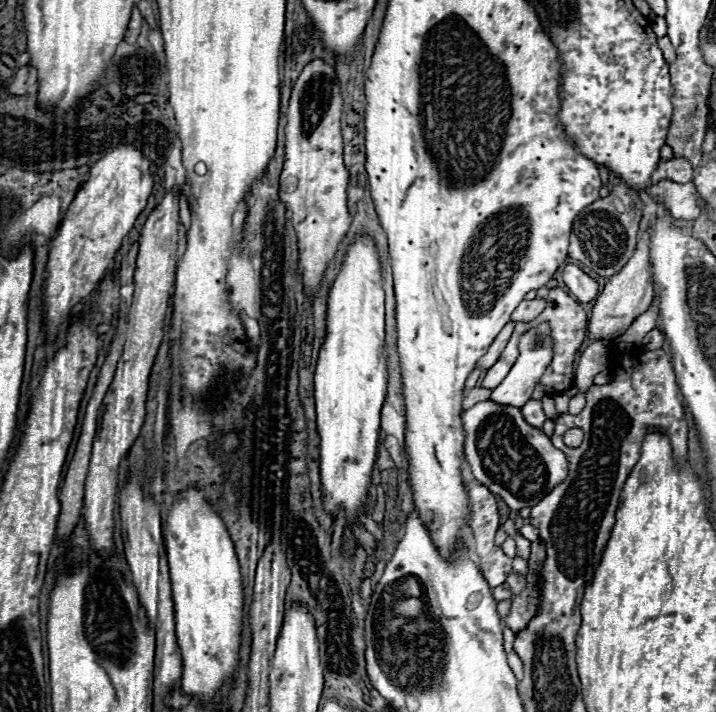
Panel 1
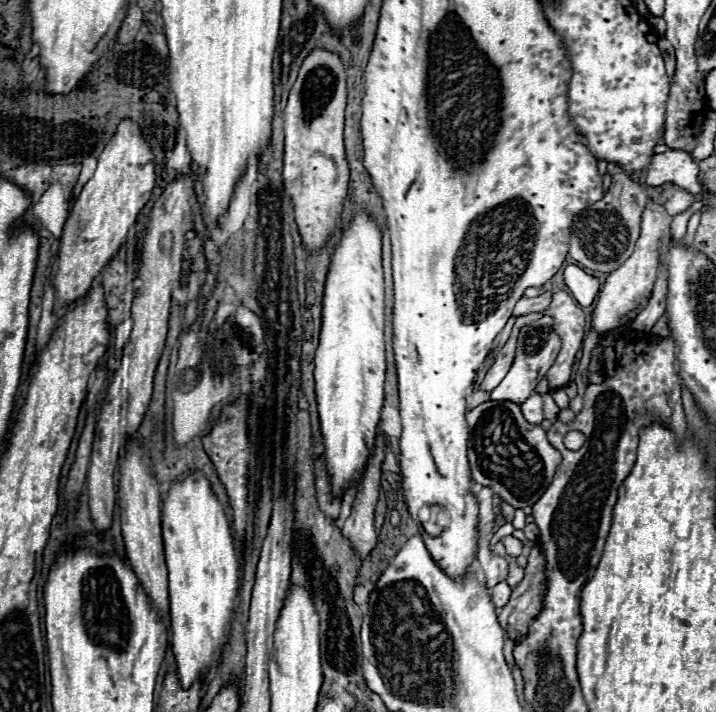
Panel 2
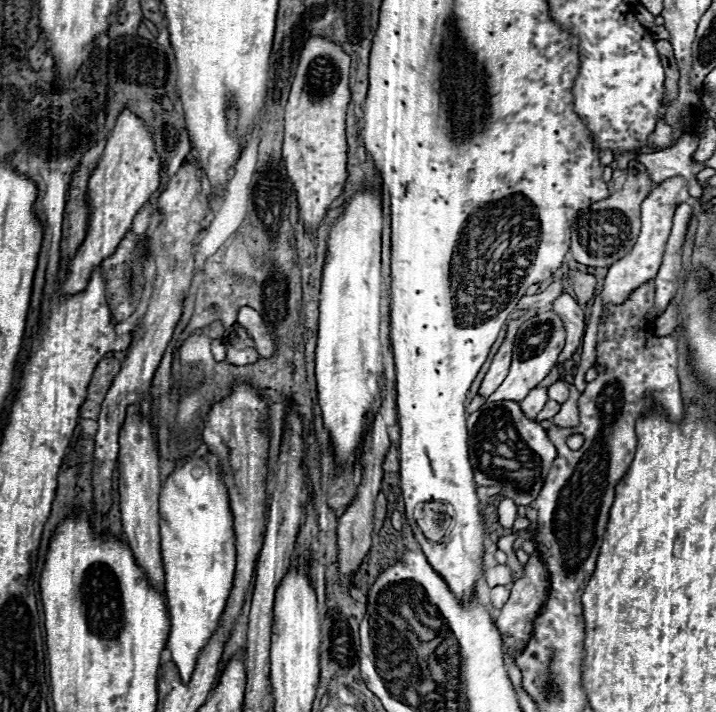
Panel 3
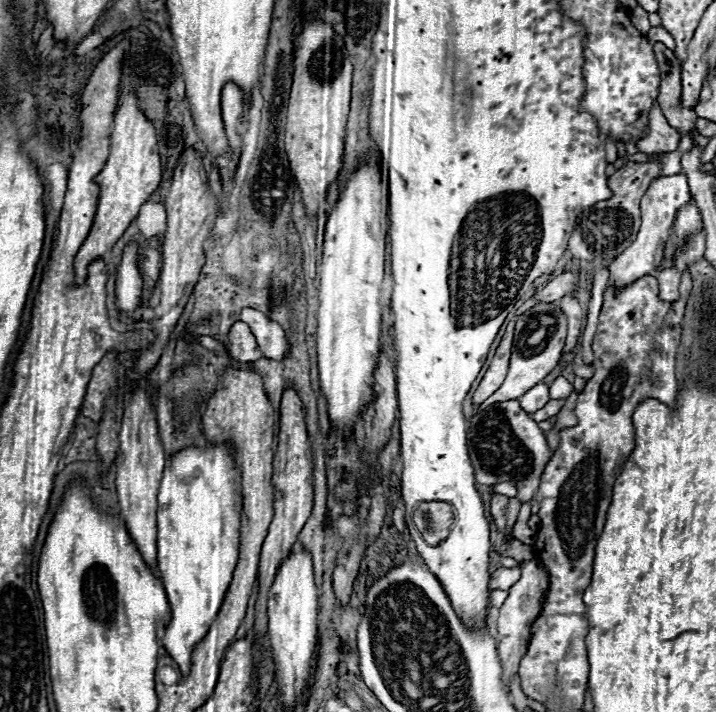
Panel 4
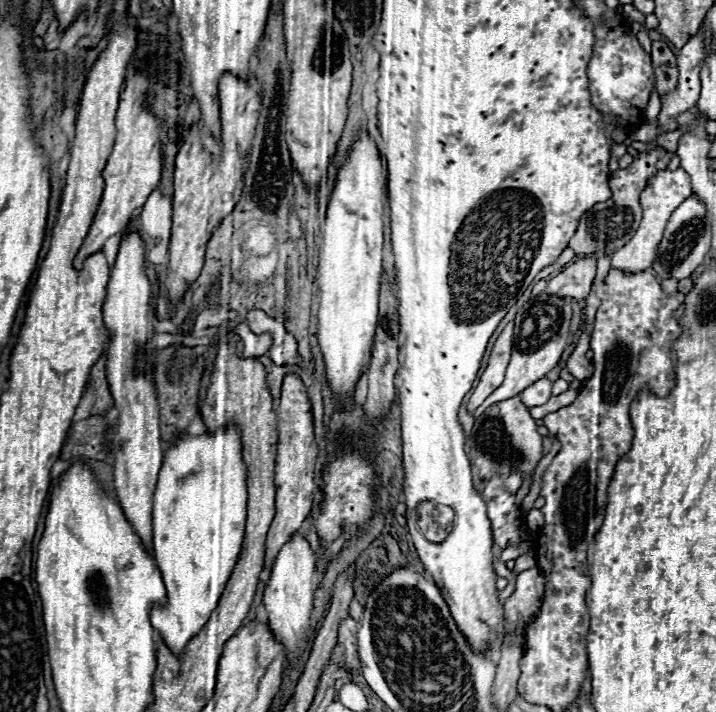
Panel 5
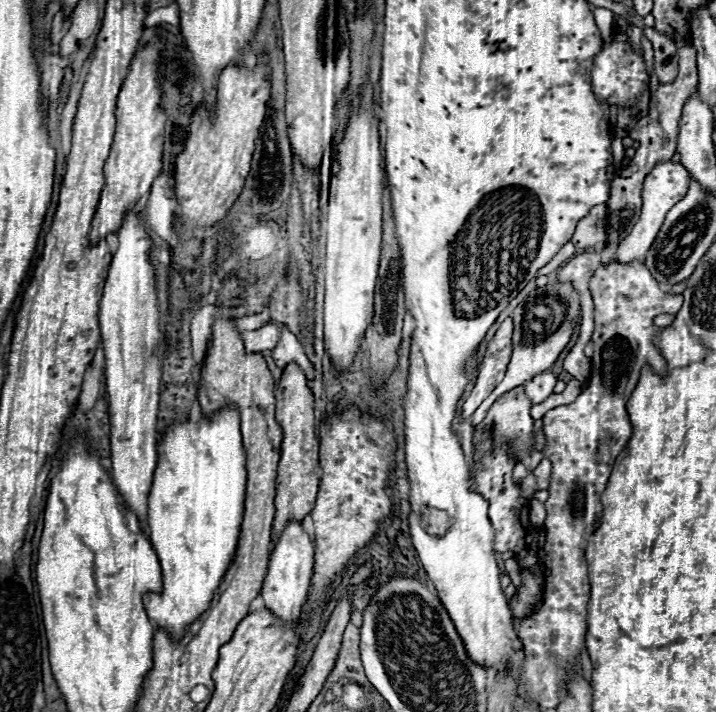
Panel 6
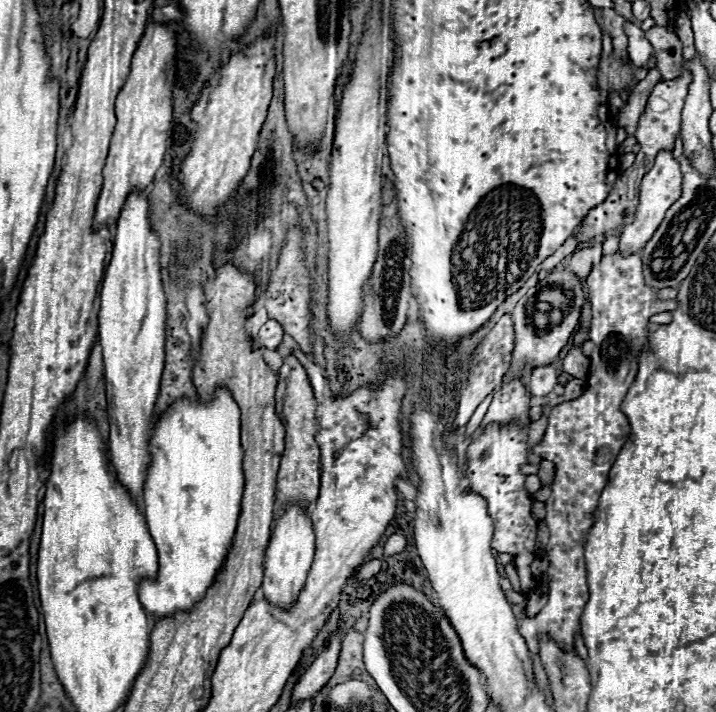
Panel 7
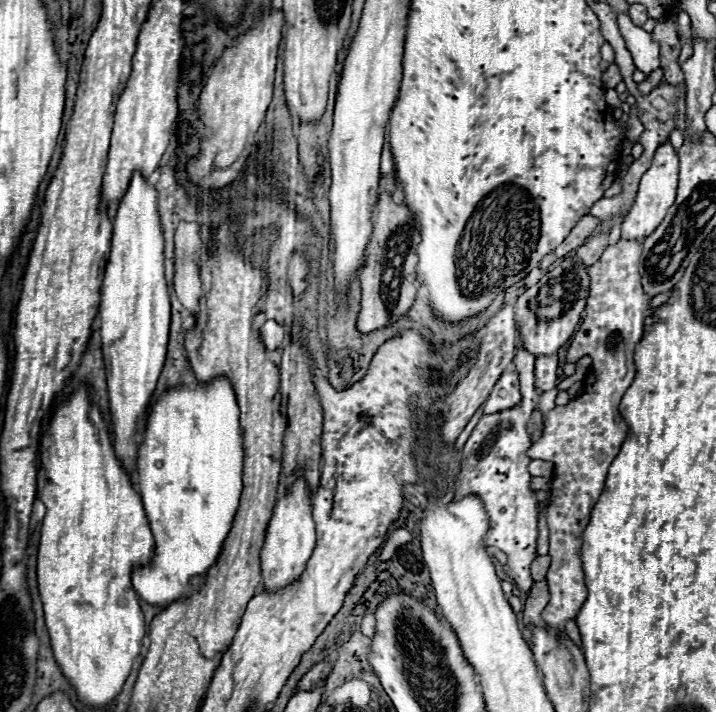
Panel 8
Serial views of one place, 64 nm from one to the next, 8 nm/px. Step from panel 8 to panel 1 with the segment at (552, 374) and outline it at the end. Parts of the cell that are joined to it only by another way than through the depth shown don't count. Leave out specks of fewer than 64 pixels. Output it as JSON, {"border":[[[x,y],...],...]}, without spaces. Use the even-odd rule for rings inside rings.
{"border":[[[528,400],[524,406],[522,406],[522,414],[526,418],[526,422],[530,422],[530,426],[538,426],[542,428],[546,416],[542,412],[542,404],[540,400]]]}

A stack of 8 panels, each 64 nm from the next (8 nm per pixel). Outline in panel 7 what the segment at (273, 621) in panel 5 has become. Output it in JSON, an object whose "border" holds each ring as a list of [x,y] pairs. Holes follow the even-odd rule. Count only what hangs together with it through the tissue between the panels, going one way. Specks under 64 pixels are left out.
{"border":[[[294,502],[288,508],[280,510],[272,526],[272,536],[264,554],[264,580],[262,580],[264,598],[278,606],[288,606],[290,602],[294,602],[294,598],[298,598],[306,582],[312,558],[314,558],[314,528],[308,518],[308,512]]]}

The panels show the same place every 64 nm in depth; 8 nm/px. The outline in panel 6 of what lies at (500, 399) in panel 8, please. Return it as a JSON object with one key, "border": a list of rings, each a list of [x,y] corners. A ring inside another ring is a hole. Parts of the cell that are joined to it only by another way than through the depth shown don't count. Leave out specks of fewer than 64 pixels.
{"border":[[[516,386],[512,390],[508,390],[506,394],[502,394],[488,410],[486,418],[474,428],[474,450],[480,454],[486,454],[486,450],[490,450],[490,446],[494,446],[494,442],[498,442],[498,446],[502,442],[508,442],[512,446],[512,454],[516,458],[522,458],[526,454],[526,450],[530,450],[534,446],[534,438],[532,438],[532,416],[530,416],[530,400],[524,392],[524,386]]]}

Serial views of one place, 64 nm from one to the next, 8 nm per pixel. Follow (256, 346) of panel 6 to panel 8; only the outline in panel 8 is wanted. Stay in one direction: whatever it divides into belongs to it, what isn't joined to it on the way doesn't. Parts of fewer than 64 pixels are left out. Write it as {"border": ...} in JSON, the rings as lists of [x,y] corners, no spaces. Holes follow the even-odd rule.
{"border":[[[268,320],[262,328],[260,328],[260,334],[262,334],[262,340],[264,340],[264,346],[268,350],[276,350],[282,346],[284,342],[284,328],[280,324],[276,324],[274,320]]]}

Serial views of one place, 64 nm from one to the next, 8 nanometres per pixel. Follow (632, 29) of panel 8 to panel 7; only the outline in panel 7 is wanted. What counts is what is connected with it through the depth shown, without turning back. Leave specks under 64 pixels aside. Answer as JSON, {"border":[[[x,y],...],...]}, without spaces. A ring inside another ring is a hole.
{"border":[[[624,22],[624,32],[628,36],[628,54],[630,54],[630,60],[634,66],[638,68],[646,68],[648,66],[648,60],[656,56],[652,44],[646,40],[646,34],[640,26],[632,24],[632,22]]]}

